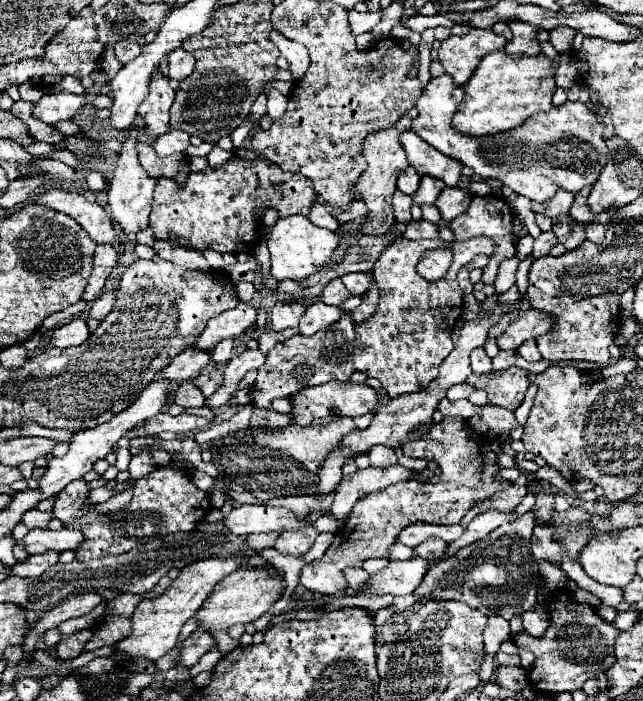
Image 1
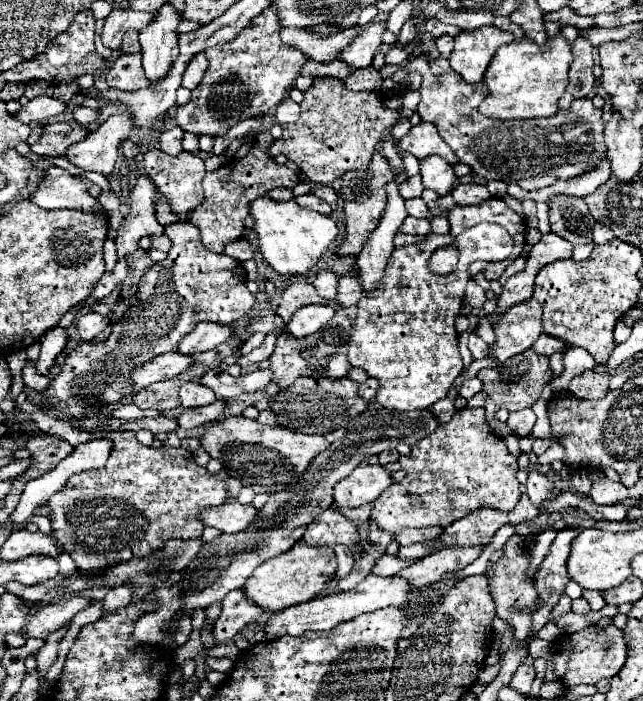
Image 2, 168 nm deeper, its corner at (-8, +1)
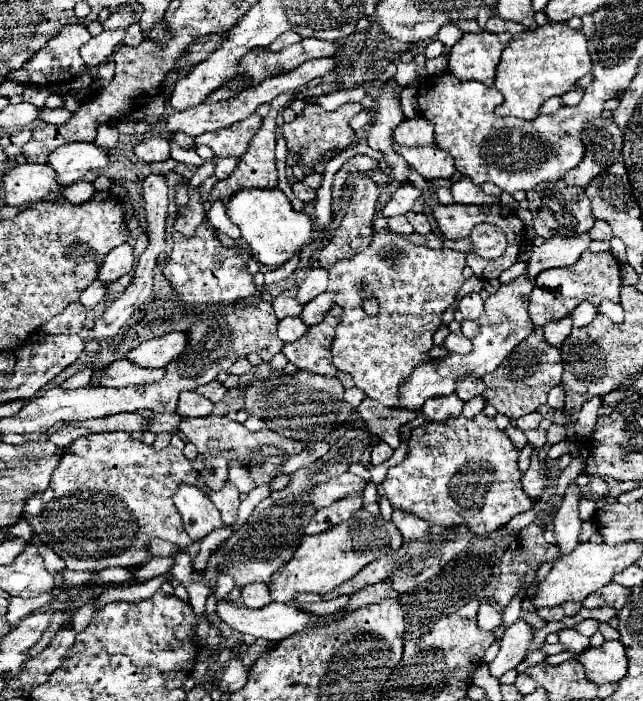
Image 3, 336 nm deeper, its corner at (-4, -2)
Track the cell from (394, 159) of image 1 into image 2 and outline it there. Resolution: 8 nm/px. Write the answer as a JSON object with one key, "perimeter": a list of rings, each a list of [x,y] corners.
{"perimeter":[[[380,153],[372,155],[372,161],[366,171],[348,171],[338,179],[338,193],[344,201],[344,223],[346,223],[346,239],[344,243],[334,249],[336,255],[358,255],[364,241],[370,237],[372,229],[376,229],[376,221],[380,219],[380,213],[386,205],[386,185],[392,181],[392,171],[388,171],[388,165]]]}

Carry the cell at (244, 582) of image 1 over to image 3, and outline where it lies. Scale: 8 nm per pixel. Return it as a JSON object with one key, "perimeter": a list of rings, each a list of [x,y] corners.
{"perimeter":[[[358,510],[350,520],[324,534],[304,536],[296,554],[280,572],[272,574],[272,580],[268,582],[270,596],[274,602],[292,602],[296,594],[328,594],[342,582],[354,578],[366,564],[388,556],[400,546],[402,536],[392,522],[386,522],[382,516],[370,516],[366,510]]]}

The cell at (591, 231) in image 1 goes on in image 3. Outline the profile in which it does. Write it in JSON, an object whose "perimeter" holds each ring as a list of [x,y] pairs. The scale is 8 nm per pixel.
{"perimeter":[[[596,220],[596,224],[590,230],[590,238],[592,240],[610,240],[612,238],[612,230],[610,230],[610,226],[606,222]]]}

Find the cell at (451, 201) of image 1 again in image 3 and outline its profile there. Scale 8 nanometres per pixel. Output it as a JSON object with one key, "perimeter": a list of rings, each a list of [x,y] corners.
{"perimeter":[[[458,180],[452,184],[450,190],[456,204],[494,204],[500,200],[496,196],[486,196],[482,188],[472,184],[470,180]]]}

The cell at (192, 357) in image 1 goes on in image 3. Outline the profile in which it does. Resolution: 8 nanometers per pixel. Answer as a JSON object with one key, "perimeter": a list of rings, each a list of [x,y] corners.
{"perimeter":[[[122,358],[112,362],[108,368],[100,370],[94,382],[110,388],[126,388],[126,386],[156,382],[162,376],[164,376],[164,368],[140,368],[138,364],[130,364],[126,358]]]}

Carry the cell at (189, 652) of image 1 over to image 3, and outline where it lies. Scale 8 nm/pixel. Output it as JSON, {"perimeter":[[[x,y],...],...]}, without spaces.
{"perimeter":[[[248,584],[242,588],[240,604],[244,604],[246,608],[264,608],[270,602],[272,600],[270,600],[266,584]]]}

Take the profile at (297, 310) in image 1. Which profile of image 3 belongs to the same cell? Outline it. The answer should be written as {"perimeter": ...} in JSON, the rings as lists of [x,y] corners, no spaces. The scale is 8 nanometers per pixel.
{"perimeter":[[[288,288],[274,298],[272,308],[274,308],[278,320],[282,320],[286,316],[300,316],[300,312],[302,312],[304,306],[298,302],[297,293],[298,288]]]}

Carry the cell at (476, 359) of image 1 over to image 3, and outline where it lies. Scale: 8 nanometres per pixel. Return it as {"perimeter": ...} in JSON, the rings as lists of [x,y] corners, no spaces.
{"perimeter":[[[450,334],[446,340],[444,340],[444,346],[450,350],[450,352],[458,352],[458,354],[468,354],[470,348],[472,348],[472,342],[462,336],[462,334]]]}

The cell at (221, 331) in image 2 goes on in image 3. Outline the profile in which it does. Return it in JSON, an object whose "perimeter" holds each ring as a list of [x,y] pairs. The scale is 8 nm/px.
{"perimeter":[[[168,332],[164,336],[142,342],[134,350],[130,350],[126,358],[144,368],[162,368],[168,362],[176,360],[186,346],[188,346],[186,332]]]}

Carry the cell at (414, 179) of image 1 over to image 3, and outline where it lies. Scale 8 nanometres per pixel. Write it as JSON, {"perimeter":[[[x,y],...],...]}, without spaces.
{"perimeter":[[[406,184],[406,186],[402,186],[402,188],[398,188],[394,194],[392,194],[392,198],[388,200],[388,204],[382,208],[382,214],[384,216],[398,216],[398,214],[406,214],[410,208],[412,208],[412,204],[414,204],[414,200],[418,198],[422,194],[422,190],[418,190],[416,186],[412,186],[412,184]]]}

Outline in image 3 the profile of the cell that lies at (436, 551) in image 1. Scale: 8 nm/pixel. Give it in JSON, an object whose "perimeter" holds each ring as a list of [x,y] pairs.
{"perimeter":[[[400,510],[398,512],[392,512],[392,522],[400,530],[402,538],[420,540],[420,538],[424,538],[428,534],[428,526],[422,520],[410,516],[408,512],[400,512]]]}

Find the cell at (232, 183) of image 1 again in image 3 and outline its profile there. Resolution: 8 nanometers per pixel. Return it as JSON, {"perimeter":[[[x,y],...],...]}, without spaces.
{"perimeter":[[[292,90],[288,92],[282,92],[280,96],[276,96],[270,104],[270,112],[268,116],[264,118],[260,130],[256,132],[256,136],[252,138],[246,154],[240,158],[238,166],[234,168],[234,172],[226,178],[226,180],[218,180],[210,192],[210,198],[208,198],[208,204],[212,206],[214,202],[222,202],[222,204],[228,204],[228,196],[232,196],[232,192],[238,192],[240,188],[274,188],[278,186],[278,170],[276,170],[276,164],[274,164],[274,146],[276,146],[276,116],[282,108],[286,108],[286,104],[292,100]]]}

